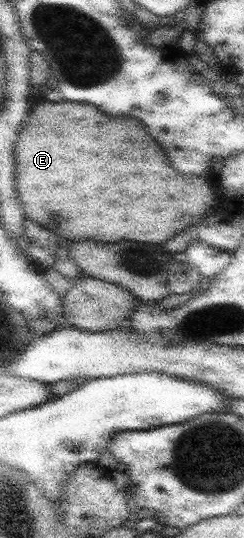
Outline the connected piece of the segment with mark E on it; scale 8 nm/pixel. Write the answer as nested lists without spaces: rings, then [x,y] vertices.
[[[40,102],[38,106],[31,108],[27,116],[28,120],[22,125],[18,142],[16,142],[16,188],[22,200],[25,216],[34,222],[42,224],[49,231],[52,230],[58,236],[64,236],[68,242],[78,242],[86,238],[94,238],[98,242],[118,242],[118,240],[134,240],[134,242],[152,242],[162,244],[170,240],[174,234],[182,232],[186,226],[198,222],[202,224],[202,215],[211,213],[216,204],[216,192],[212,188],[213,178],[194,178],[194,176],[182,176],[174,172],[170,166],[170,160],[166,158],[166,152],[152,140],[146,126],[140,120],[134,118],[120,118],[112,120],[92,104],[70,104],[70,102]]]

